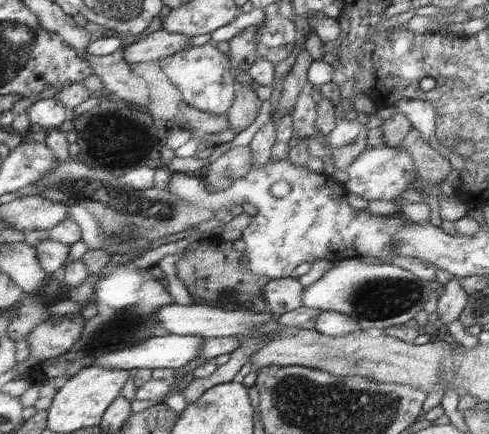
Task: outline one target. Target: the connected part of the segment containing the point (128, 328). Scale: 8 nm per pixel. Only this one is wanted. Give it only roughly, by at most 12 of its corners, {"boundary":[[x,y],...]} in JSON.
{"boundary":[[108,263],[98,312],[44,377],[76,375],[94,355],[151,338],[172,295],[153,270]]}

